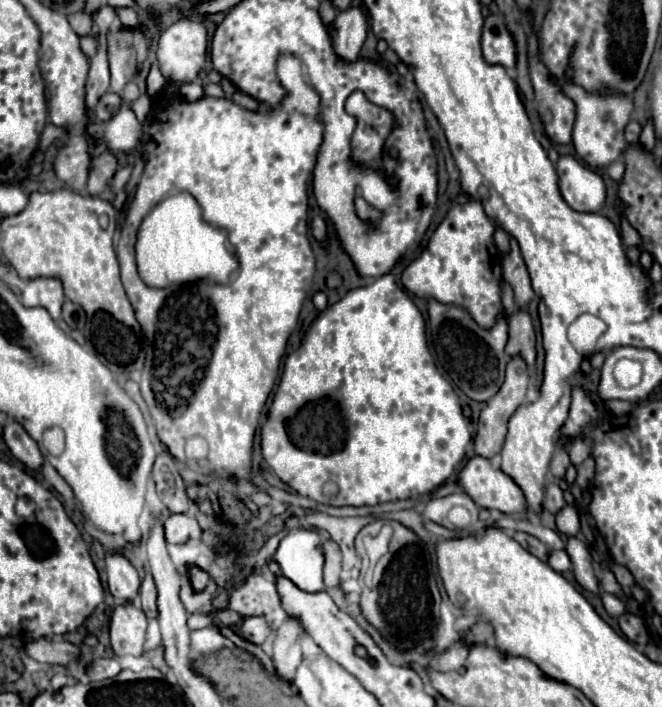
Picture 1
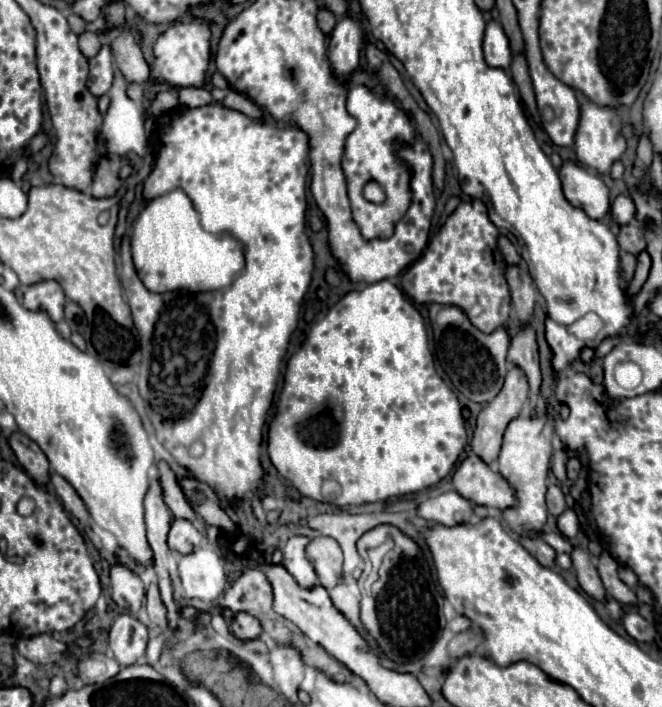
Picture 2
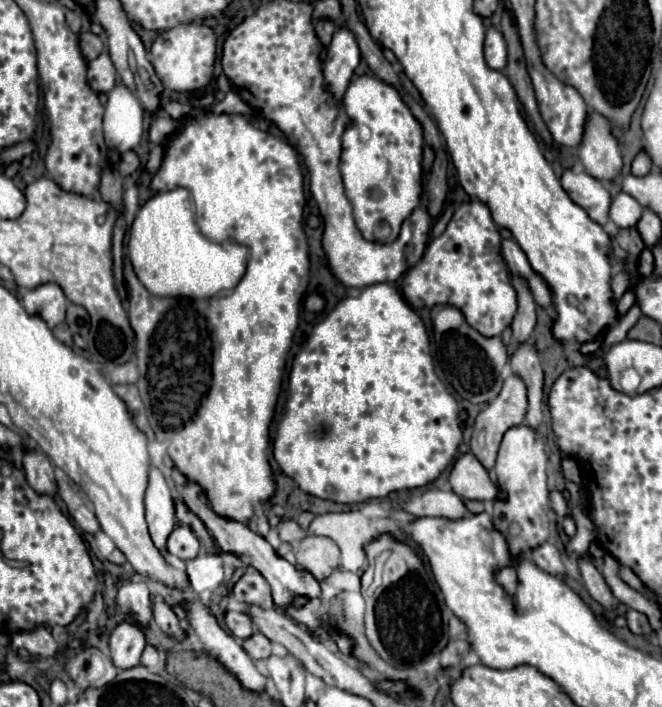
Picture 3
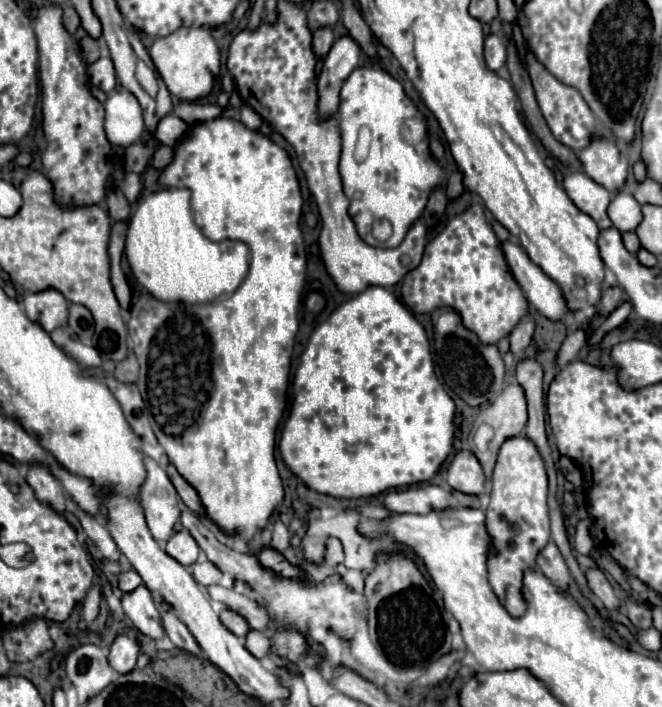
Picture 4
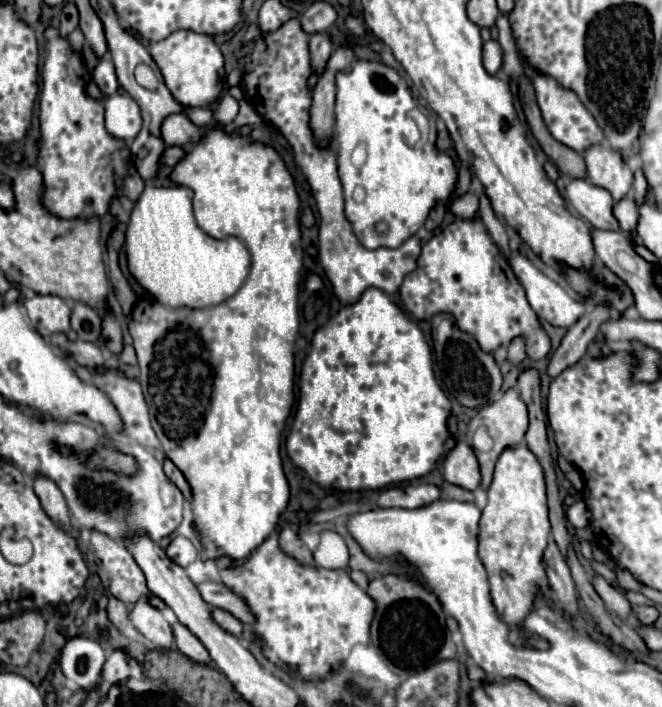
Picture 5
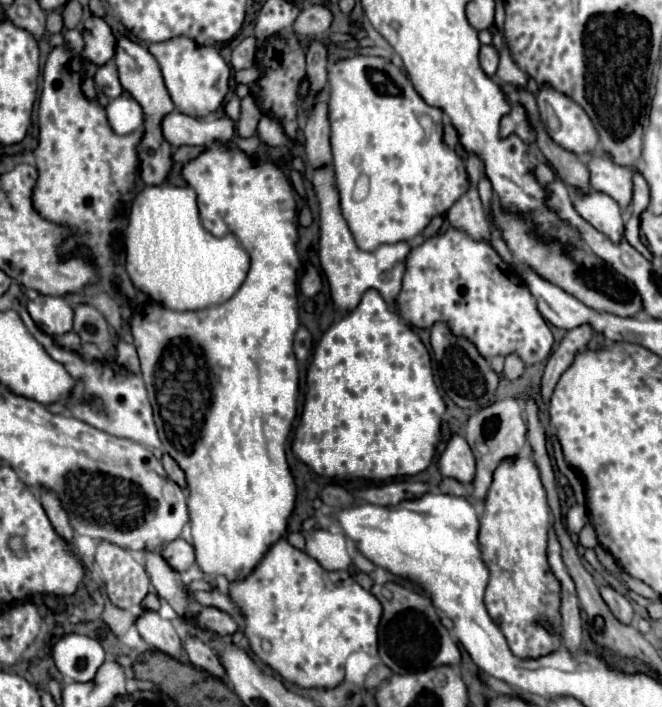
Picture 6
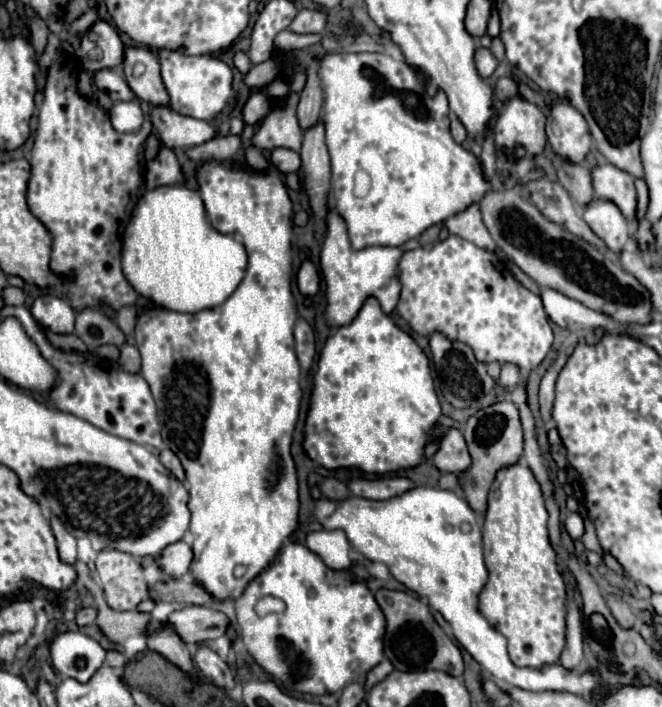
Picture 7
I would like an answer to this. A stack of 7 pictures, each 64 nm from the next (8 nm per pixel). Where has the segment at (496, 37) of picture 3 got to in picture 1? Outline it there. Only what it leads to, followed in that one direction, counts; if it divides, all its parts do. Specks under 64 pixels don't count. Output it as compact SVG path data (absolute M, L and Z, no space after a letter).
M490 14L484 20L482 54L490 64L500 64L504 68L516 66L516 44L502 14Z

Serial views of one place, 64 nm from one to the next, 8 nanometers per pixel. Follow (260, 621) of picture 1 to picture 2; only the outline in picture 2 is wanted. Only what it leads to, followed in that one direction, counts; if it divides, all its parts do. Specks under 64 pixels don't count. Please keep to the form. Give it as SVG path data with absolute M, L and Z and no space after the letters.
M238 612L236 618L230 622L230 630L240 640L258 640L262 636L262 622L252 614Z

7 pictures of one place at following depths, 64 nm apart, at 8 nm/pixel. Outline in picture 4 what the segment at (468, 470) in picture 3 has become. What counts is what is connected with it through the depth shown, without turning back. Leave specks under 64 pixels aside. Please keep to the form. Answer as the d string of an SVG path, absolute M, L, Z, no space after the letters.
M460 450L454 460L448 466L446 482L452 490L458 490L462 494L480 496L486 494L486 476L482 472L482 466L478 458L470 450Z

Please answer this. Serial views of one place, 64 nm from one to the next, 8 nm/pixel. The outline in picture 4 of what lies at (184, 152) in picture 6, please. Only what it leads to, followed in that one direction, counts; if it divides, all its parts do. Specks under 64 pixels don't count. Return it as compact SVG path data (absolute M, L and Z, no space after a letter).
M160 144L160 146L156 148L152 160L150 160L150 166L152 166L154 170L162 170L162 168L172 160L172 154L174 154L174 150L172 150L170 146L162 146L162 144Z

